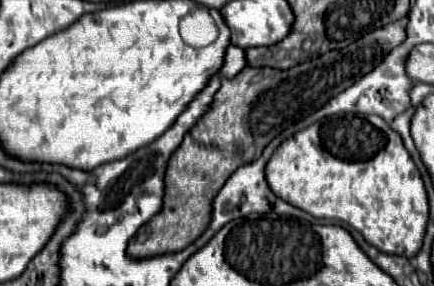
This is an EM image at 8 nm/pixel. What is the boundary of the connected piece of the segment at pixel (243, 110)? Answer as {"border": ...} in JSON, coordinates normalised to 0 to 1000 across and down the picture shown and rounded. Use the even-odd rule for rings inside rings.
{"border":[[[938,59],[841,115],[827,143],[795,171],[758,178],[661,248],[624,234],[565,234],[537,276],[518,276],[482,381],[394,542],[380,598],[376,724],[311,815],[311,829],[302,829],[293,892],[302,906],[343,906],[435,864],[482,787],[486,703],[518,647],[528,612],[560,577],[565,521],[588,507],[592,542],[601,542],[606,514],[652,451],[717,402],[749,367],[749,353],[795,318],[804,297],[813,297],[813,283],[832,276],[832,262],[850,255],[878,220],[896,171],[933,136],[933,94]]]}

